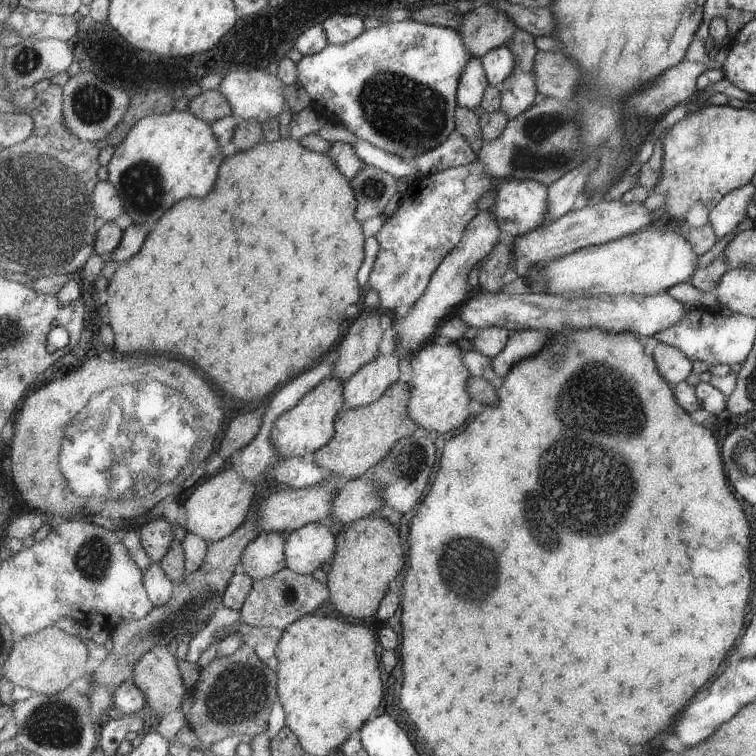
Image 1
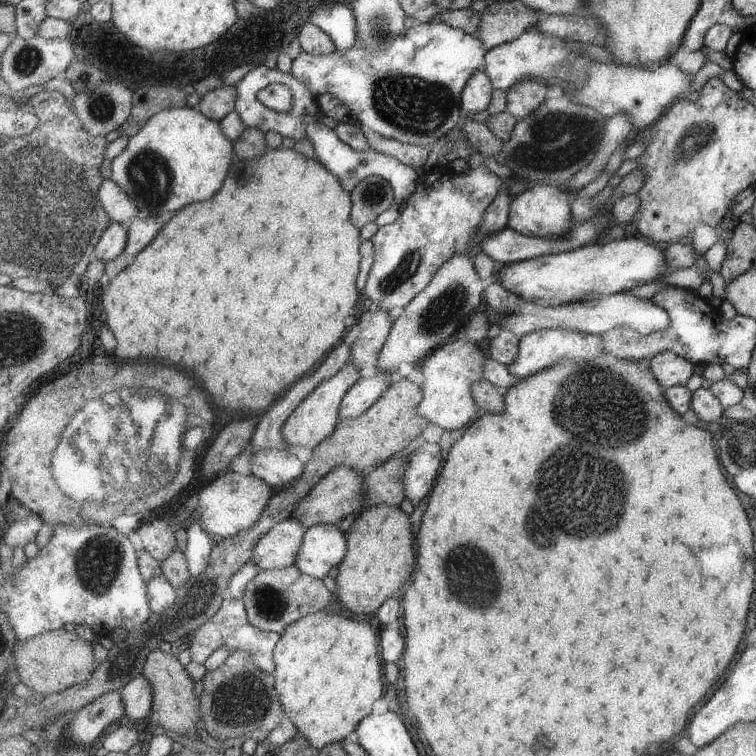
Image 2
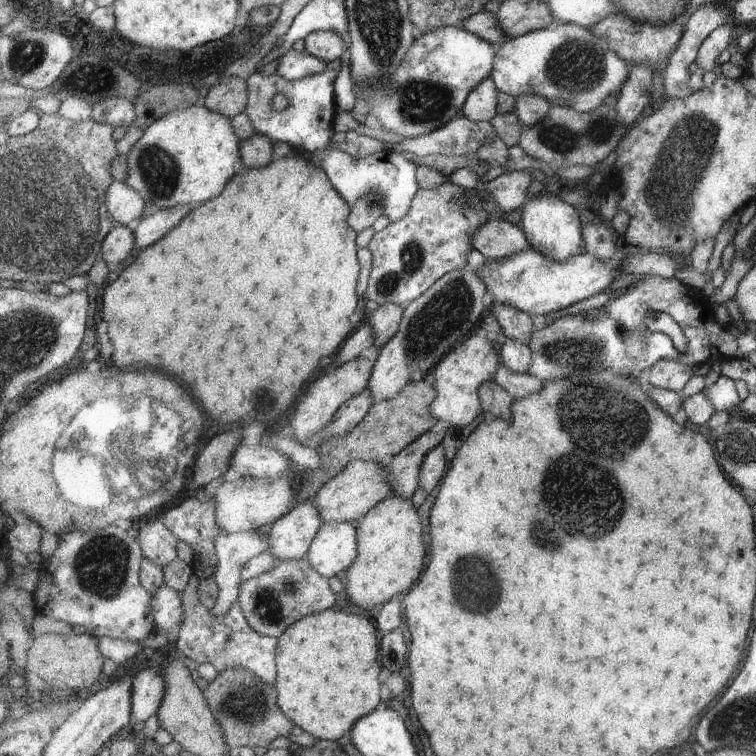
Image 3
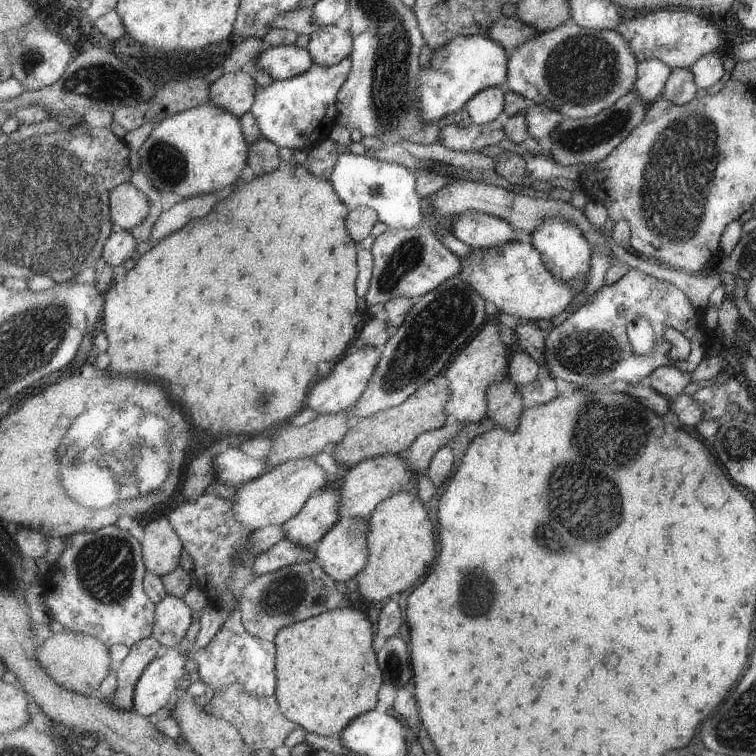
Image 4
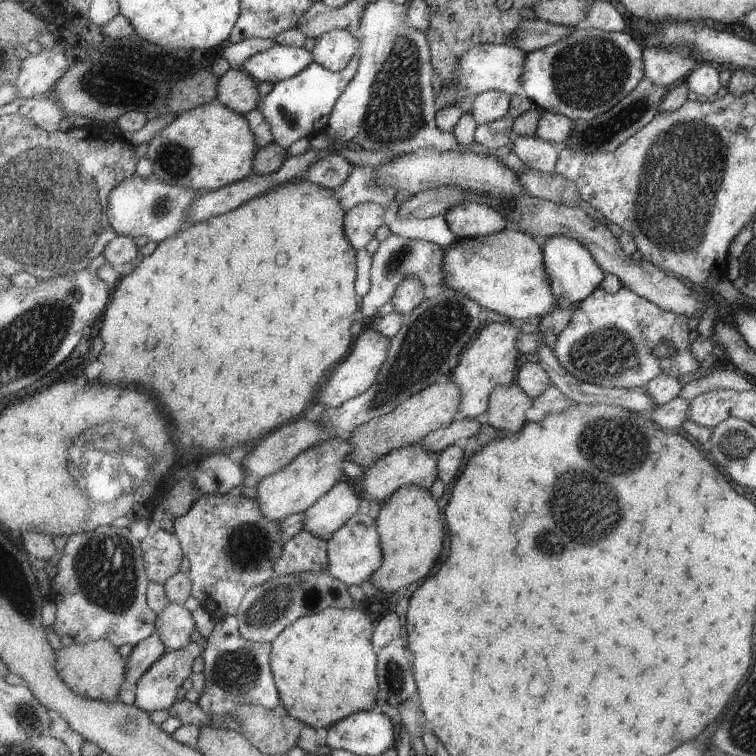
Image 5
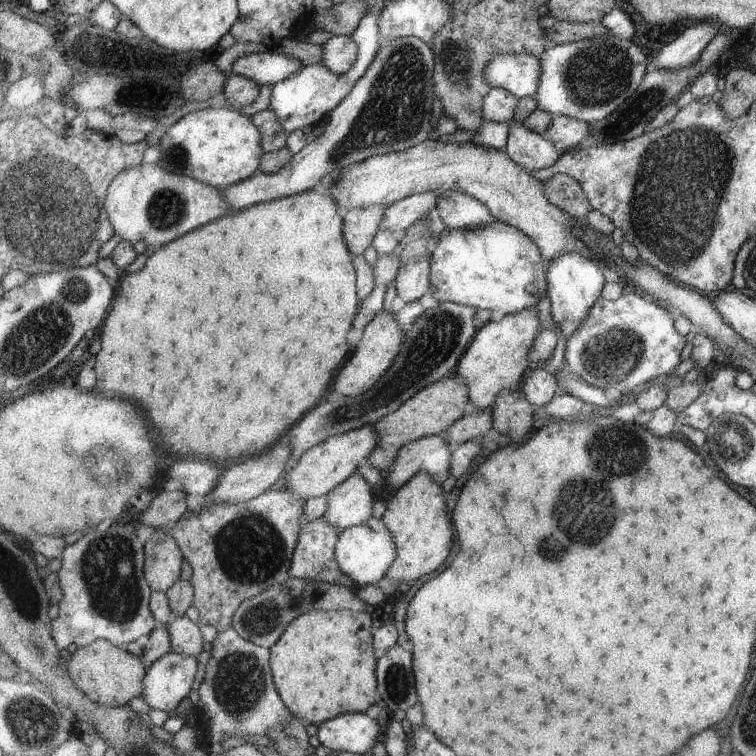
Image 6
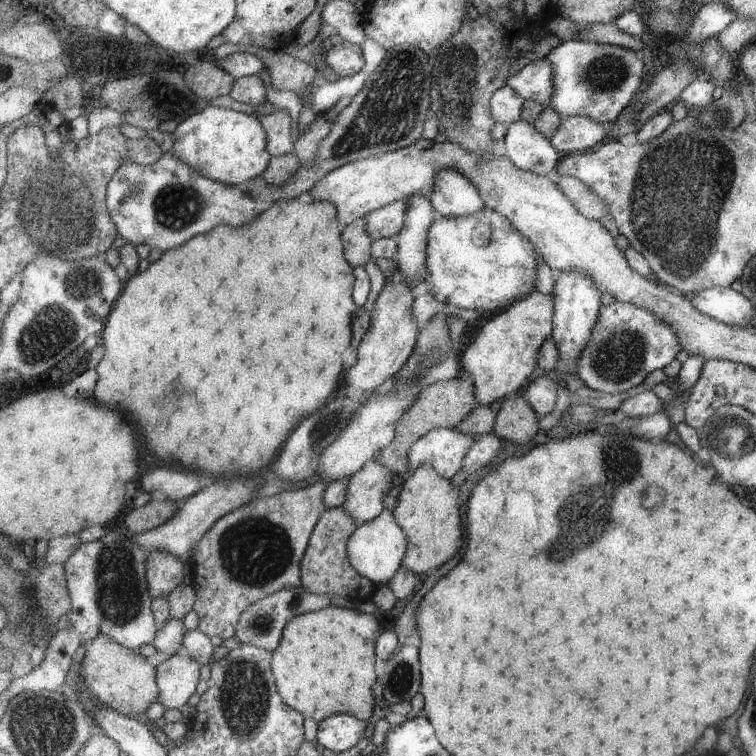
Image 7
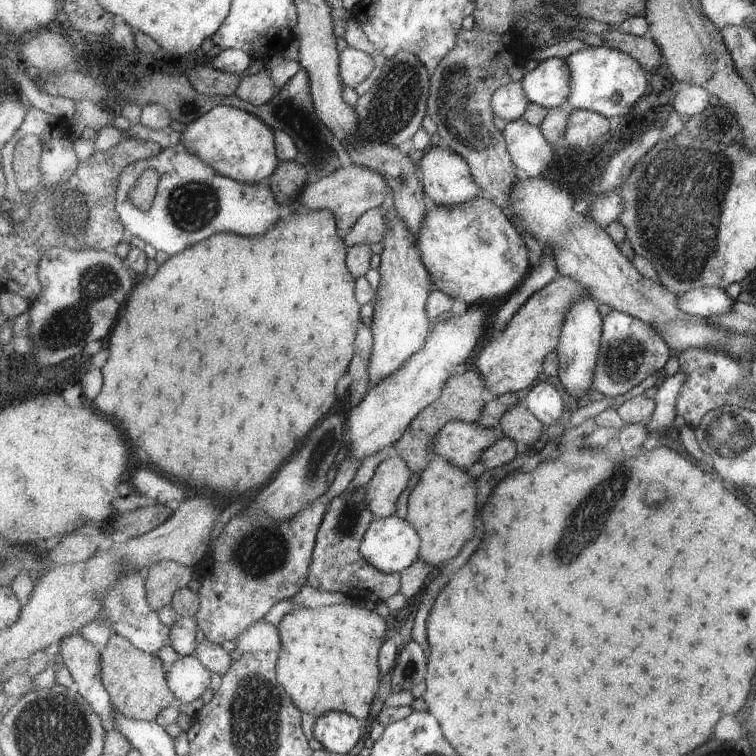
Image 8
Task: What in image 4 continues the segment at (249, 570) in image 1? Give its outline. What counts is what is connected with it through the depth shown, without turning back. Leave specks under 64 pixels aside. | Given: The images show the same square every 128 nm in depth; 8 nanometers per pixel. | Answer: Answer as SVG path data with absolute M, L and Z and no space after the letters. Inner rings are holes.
M323 489L321 494L314 495L307 501L307 504L303 506L303 510L297 516L294 516L282 526L285 528L286 538L289 538L291 542L295 542L301 548L314 550L318 542L321 542L327 536L327 533L337 526L339 520L341 520L341 514L339 514L339 492Z

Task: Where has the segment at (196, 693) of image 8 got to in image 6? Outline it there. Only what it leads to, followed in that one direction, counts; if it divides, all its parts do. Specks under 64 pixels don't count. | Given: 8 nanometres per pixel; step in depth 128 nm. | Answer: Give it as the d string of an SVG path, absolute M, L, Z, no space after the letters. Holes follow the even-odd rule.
M171 652L146 669L143 699L153 709L171 712L189 696L197 672L194 656Z

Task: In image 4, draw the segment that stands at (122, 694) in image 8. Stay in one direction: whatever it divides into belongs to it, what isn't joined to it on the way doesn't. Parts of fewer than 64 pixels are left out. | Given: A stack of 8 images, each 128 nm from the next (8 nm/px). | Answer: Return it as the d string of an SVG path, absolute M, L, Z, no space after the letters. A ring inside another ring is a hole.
M64 630L60 634L53 634L41 642L37 648L37 660L55 682L67 690L75 691L79 695L96 696L101 682L109 676L109 671L115 666L109 656L109 646L98 638L76 631Z

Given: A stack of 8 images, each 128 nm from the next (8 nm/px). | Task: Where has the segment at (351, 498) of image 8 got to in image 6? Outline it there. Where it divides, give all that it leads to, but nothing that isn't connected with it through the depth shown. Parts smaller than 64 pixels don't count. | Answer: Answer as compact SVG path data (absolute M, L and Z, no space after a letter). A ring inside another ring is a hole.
M325 518L313 520L313 522L304 523L303 530L299 535L299 542L291 560L291 577L293 582L326 582L327 584L334 584L335 586L345 586L356 591L357 586L355 582L343 574L343 570L339 568L339 562L335 558L335 548L337 542L341 538L341 530L331 526Z

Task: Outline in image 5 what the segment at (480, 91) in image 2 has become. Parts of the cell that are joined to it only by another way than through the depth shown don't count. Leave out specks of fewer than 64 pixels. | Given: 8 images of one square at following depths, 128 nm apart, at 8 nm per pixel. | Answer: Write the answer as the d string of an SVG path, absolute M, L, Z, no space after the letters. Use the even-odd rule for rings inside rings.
M490 90L477 95L471 103L472 115L478 124L495 122L509 116L511 95L503 91Z

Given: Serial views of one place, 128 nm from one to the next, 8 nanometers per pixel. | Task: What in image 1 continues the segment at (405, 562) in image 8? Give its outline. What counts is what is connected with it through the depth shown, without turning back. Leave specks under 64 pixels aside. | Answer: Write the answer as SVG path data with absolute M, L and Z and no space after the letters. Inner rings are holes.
M311 523L285 534L287 568L300 575L310 575L325 562L333 562L337 538L326 523Z

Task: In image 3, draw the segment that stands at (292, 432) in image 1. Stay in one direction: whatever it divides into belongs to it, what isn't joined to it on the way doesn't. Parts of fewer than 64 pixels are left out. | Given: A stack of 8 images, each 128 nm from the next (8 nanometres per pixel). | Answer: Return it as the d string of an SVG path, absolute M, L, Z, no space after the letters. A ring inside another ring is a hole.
M364 356L340 365L335 371L322 373L307 387L293 412L289 423L293 427L292 437L305 445L315 444L320 432L327 431L342 405L368 388L373 370L374 360Z

